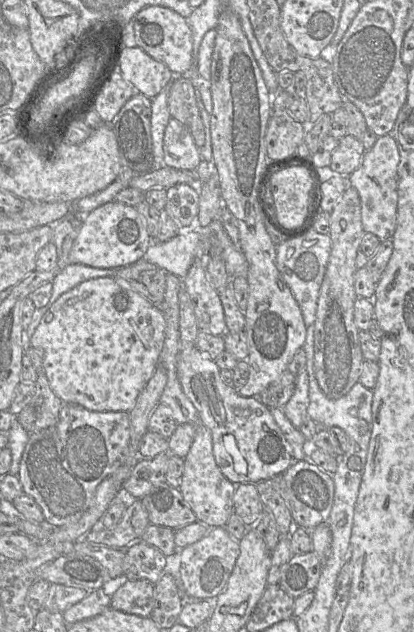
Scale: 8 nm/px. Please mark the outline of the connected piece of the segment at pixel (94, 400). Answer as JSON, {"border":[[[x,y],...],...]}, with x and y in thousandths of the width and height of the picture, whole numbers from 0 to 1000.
{"border":[[[237,438],[213,441],[150,465],[106,497],[85,525],[70,535],[70,543],[101,568],[109,592],[126,619],[155,639],[188,641],[217,650],[304,650],[312,653],[324,646],[338,620],[365,600],[384,578],[386,559],[399,536],[399,519],[401,508],[384,487],[326,462],[304,443],[285,438]]]}

